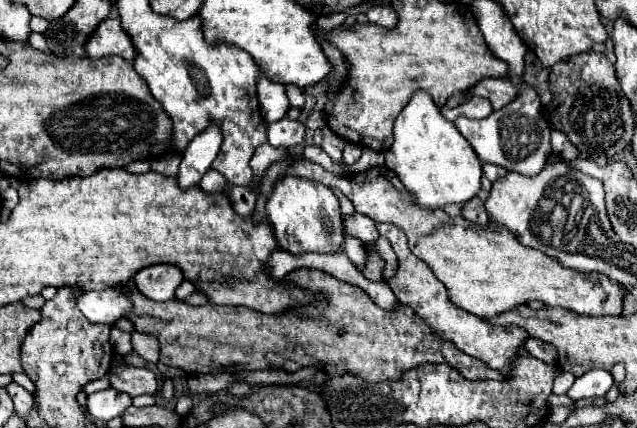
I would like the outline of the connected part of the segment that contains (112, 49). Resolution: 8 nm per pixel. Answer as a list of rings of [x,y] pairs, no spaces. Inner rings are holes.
[[[107,17],[97,25],[89,41],[85,41],[85,51],[91,59],[99,59],[105,55],[119,55],[125,61],[133,61],[135,49],[129,41],[129,35],[121,29],[119,17]]]

